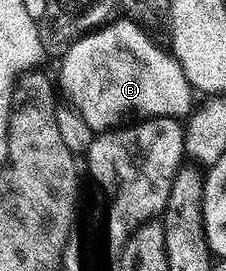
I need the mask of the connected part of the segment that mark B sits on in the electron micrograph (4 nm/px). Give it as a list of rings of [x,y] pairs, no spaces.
[[[118,17],[83,35],[66,50],[65,55],[61,56],[62,68],[58,71],[58,79],[56,75],[61,98],[67,99],[65,102],[95,133],[113,131],[115,127],[123,126],[131,117],[142,119],[159,119],[165,115],[186,117],[195,106],[196,92],[191,87],[188,77],[184,77],[184,69],[180,69],[177,59],[165,46],[157,47],[149,38],[153,39],[137,23],[125,17]]]

